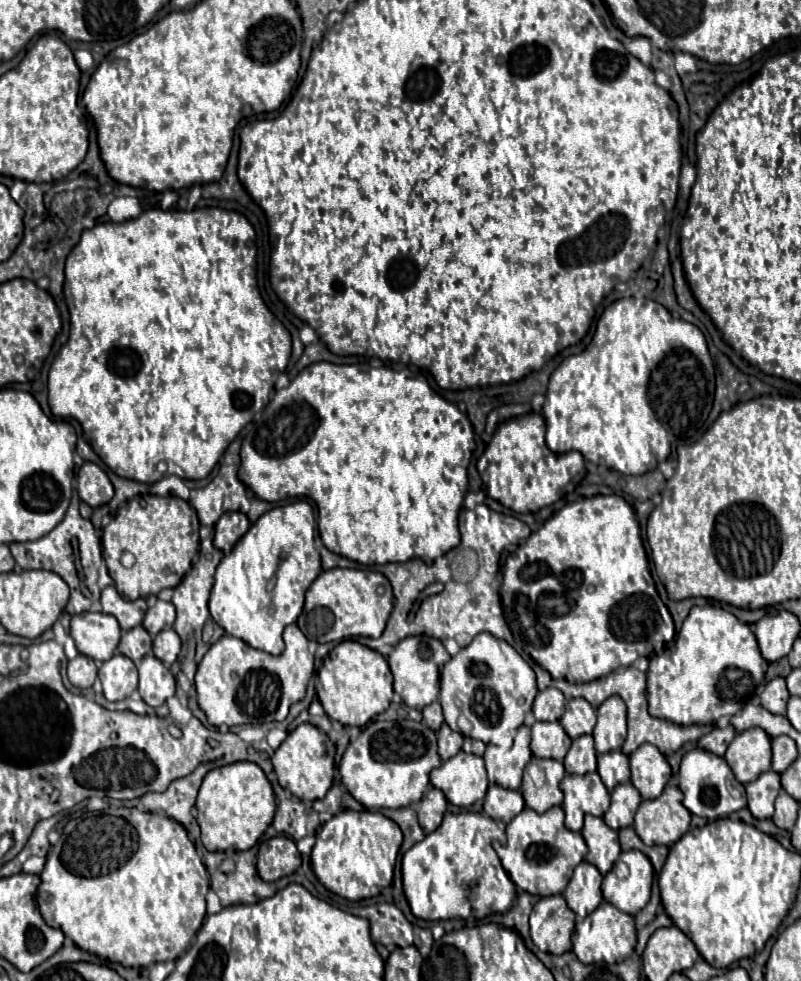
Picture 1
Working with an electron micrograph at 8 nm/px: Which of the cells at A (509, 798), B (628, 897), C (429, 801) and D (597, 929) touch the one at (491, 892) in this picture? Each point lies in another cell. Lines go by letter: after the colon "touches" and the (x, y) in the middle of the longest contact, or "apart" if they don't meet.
A: touches (492, 818)
B: apart
C: touches (439, 824)
D: apart

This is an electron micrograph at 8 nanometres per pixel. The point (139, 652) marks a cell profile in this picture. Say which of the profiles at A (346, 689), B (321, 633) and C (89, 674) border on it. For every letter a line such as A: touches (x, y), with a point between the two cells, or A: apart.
A: apart
B: apart
C: apart

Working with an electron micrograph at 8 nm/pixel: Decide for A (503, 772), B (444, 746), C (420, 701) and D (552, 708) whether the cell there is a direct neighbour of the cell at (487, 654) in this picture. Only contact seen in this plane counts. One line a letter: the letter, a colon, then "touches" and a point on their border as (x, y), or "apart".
A: touches (512, 741)
B: touches (454, 729)
C: touches (439, 677)
D: touches (533, 701)

